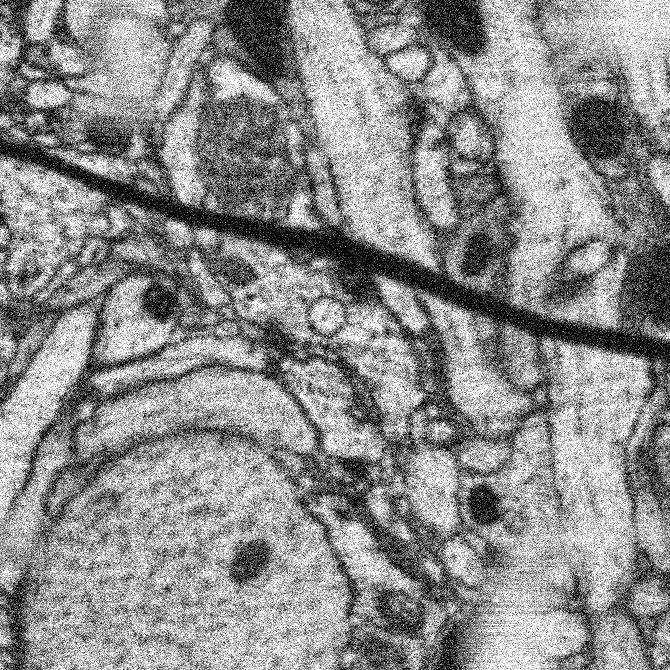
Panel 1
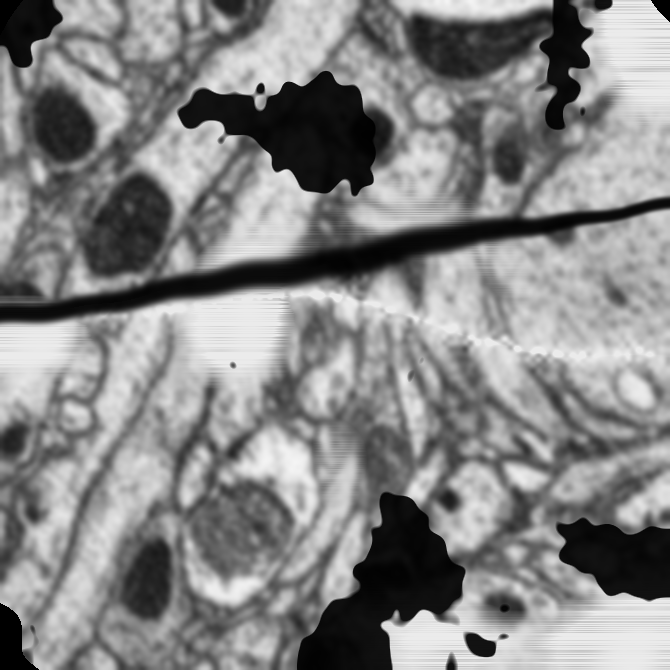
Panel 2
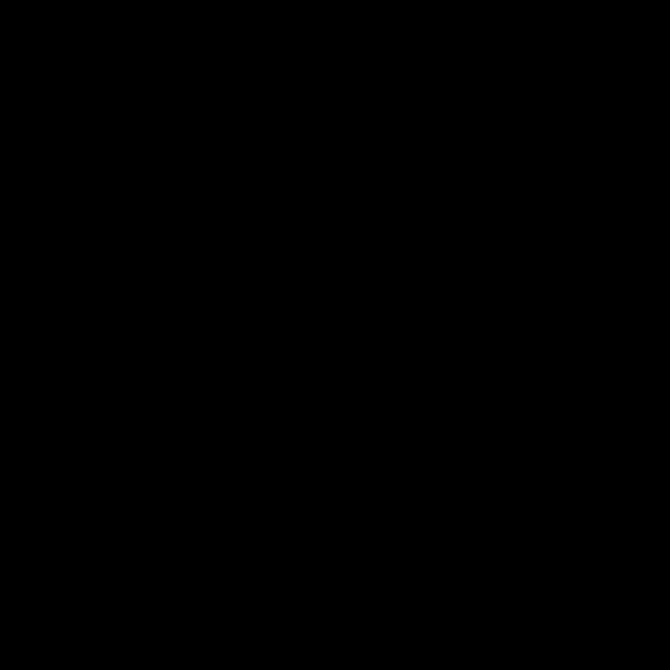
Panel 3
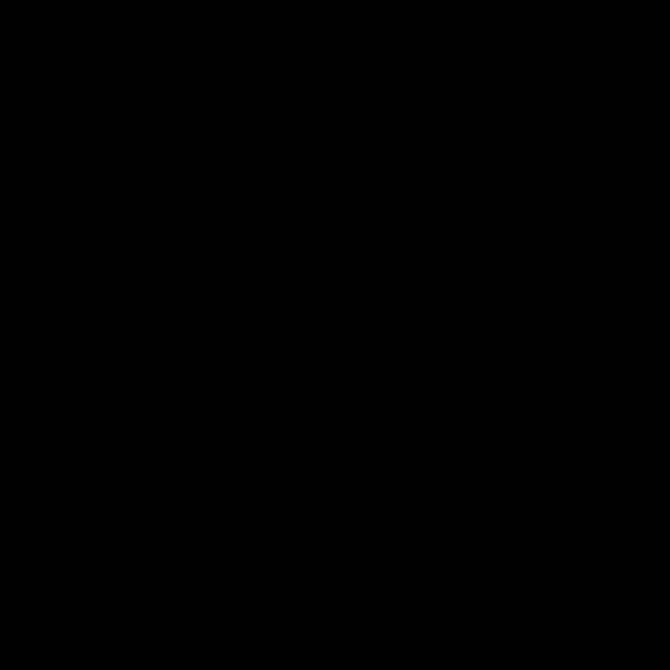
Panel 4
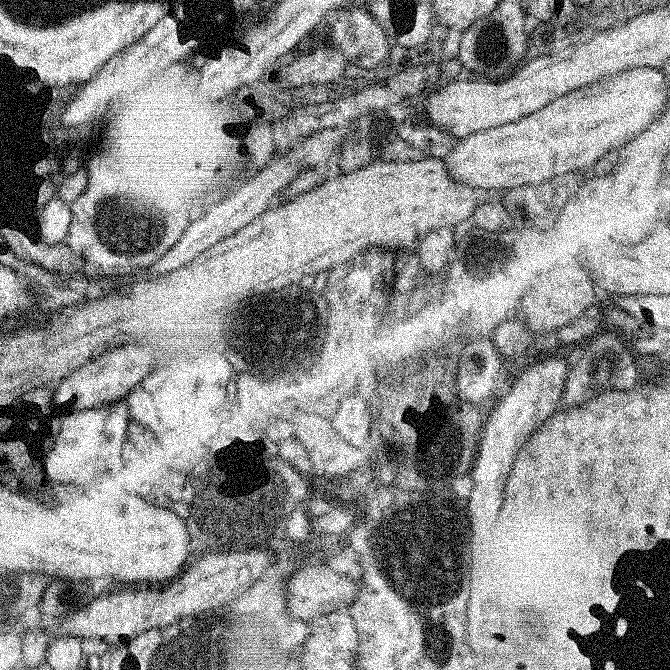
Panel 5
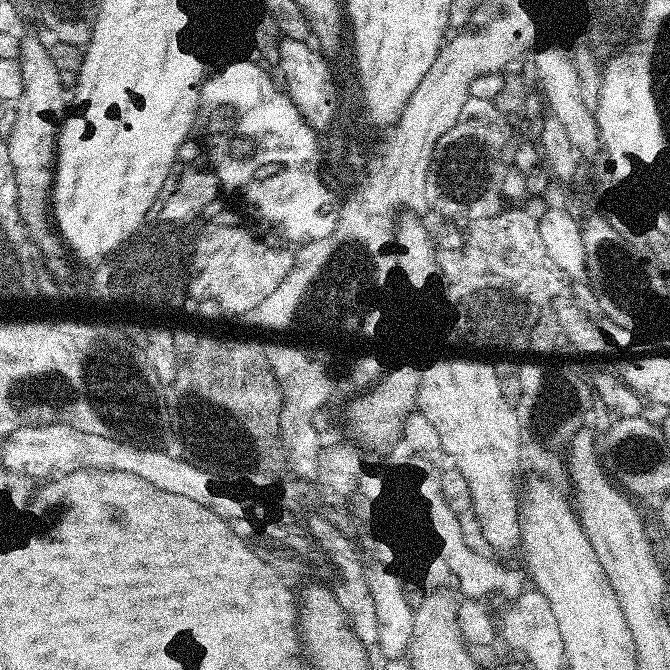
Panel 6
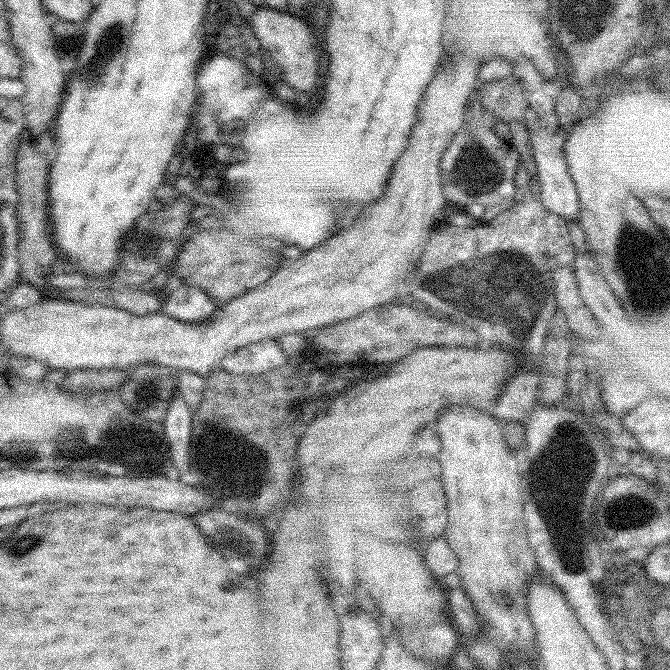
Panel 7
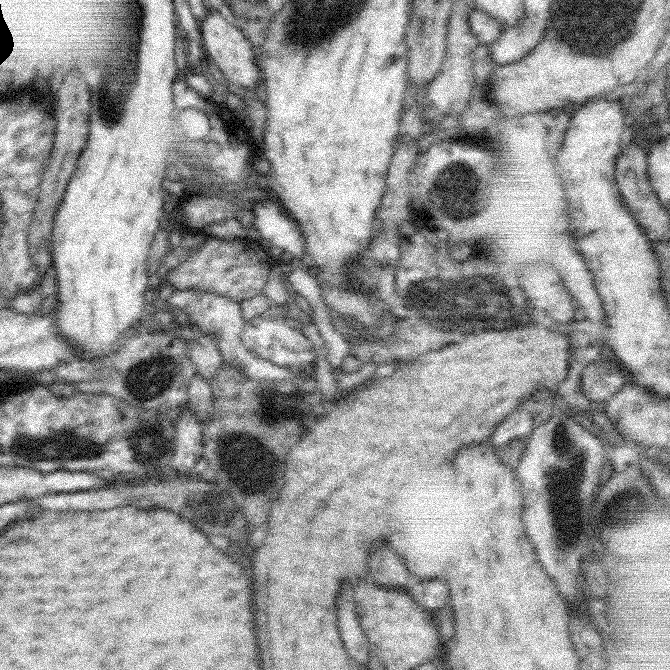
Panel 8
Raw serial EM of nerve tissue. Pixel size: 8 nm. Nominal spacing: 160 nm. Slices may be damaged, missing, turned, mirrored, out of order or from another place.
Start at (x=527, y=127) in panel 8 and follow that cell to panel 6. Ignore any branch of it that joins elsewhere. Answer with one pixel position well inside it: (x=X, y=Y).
(x=559, y=233)

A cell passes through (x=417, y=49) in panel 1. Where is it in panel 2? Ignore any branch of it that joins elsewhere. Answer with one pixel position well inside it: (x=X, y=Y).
(x=75, y=414)

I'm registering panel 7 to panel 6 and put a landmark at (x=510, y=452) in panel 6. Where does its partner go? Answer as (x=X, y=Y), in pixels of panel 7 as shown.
(x=505, y=479)

